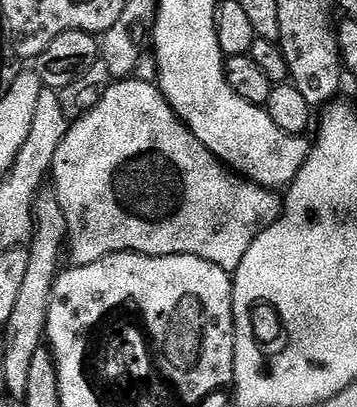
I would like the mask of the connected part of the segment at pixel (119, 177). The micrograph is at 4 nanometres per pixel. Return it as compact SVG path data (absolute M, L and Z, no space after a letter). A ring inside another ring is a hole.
M117 79L114 80L108 87L105 88L105 94L103 99L99 99L99 103L95 103L95 107L91 107L91 111L87 115L76 118L66 128L65 138L59 143L59 147L55 151L55 159L53 160L53 167L51 170L51 188L57 195L57 201L63 207L63 215L67 219L67 237L71 242L71 249L73 245L73 259L71 259L73 265L86 265L87 263L95 263L99 259L103 259L107 255L115 255L116 253L142 253L148 257L174 257L175 255L191 255L192 257L198 257L203 259L207 263L217 265L219 268L224 269L226 273L232 275L236 273L239 263L243 263L243 255L247 255L247 251L251 247L251 243L255 243L255 239L258 237L264 229L269 229L279 218L281 218L281 210L283 208L283 197L280 192L272 189L265 189L262 185L256 185L253 181L247 181L244 177L230 171L227 166L219 160L215 154L211 151L207 151L207 147L203 147L203 143L199 143L199 139L195 139L195 135L189 130L184 123L177 117L177 112L169 106L167 99L161 94L160 88L152 80L149 81L137 81L138 79Z

